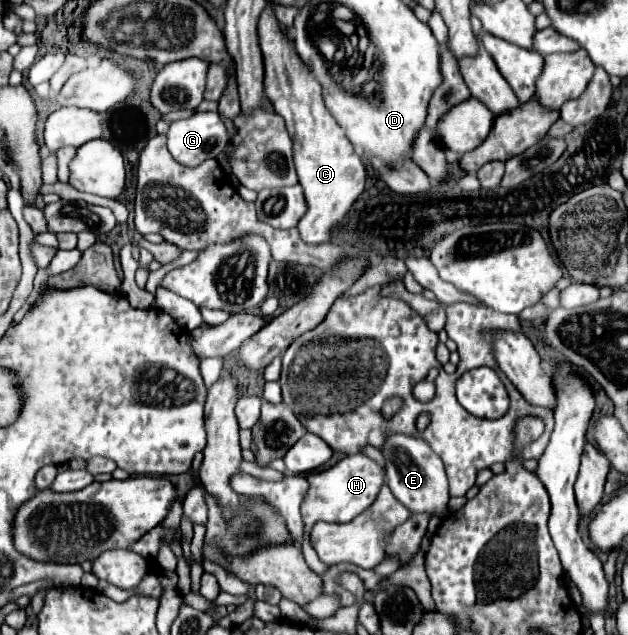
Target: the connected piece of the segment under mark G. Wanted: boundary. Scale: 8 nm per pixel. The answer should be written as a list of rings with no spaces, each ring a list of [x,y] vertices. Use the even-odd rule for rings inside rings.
[[[196,112],[186,120],[172,122],[168,130],[168,150],[184,166],[198,166],[208,158],[218,158],[226,142],[228,132],[218,112]]]

